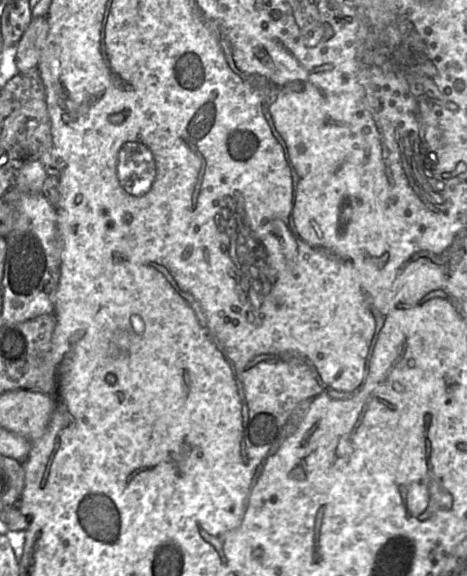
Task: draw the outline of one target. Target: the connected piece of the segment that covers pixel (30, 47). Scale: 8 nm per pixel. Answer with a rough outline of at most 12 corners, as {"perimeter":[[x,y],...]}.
{"perimeter":[[33,17],[18,43],[19,73],[36,68],[49,31]]}

